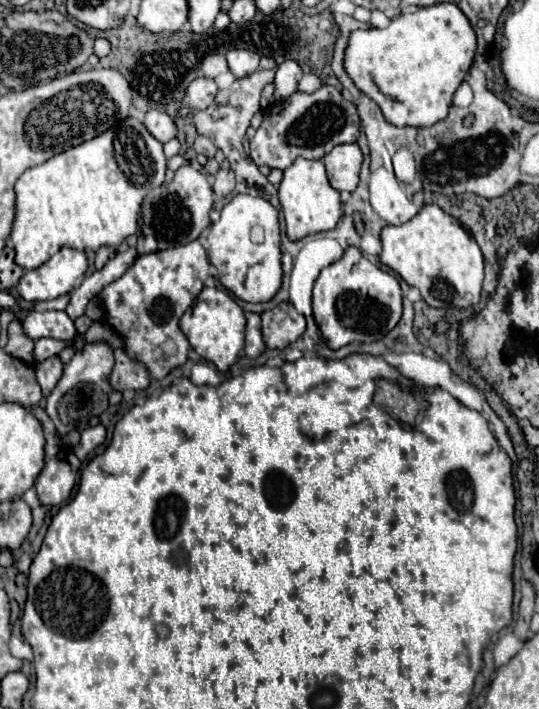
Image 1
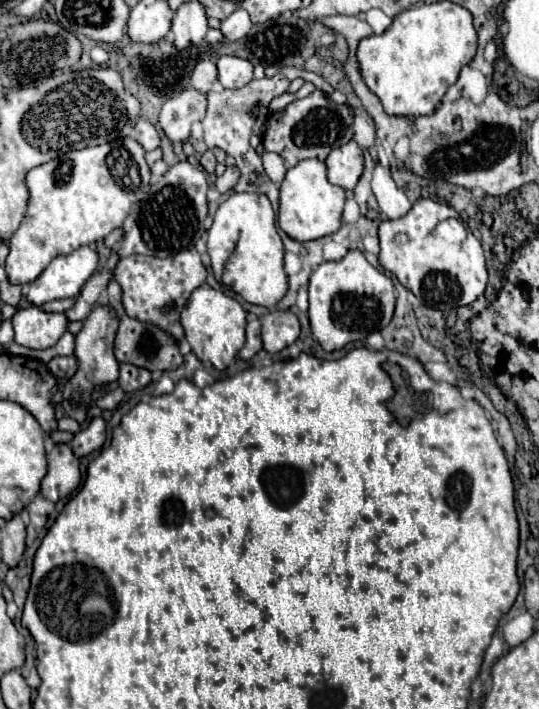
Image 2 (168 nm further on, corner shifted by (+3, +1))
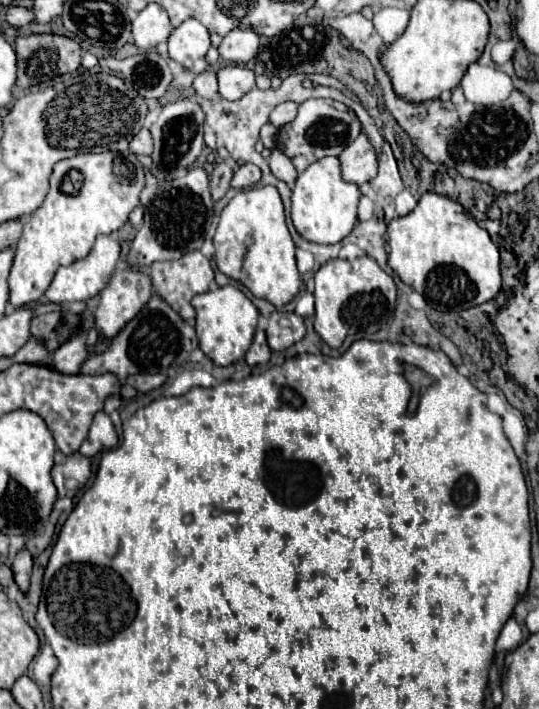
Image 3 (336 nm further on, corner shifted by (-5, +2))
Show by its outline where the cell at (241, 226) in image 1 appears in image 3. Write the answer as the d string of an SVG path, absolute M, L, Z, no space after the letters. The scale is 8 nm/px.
M251 187L235 195L219 215L213 245L217 269L239 279L255 297L267 299L281 309L299 295L301 275L295 265L295 243L287 229L283 203L275 187Z

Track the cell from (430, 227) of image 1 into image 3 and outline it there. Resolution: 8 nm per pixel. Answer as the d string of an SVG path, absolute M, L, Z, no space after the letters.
M425 193L409 215L397 217L387 225L387 235L391 247L389 267L437 311L477 307L493 299L501 289L497 245L461 203L445 195Z

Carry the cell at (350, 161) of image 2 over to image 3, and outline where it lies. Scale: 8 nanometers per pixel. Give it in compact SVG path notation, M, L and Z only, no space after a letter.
M361 133L349 147L343 149L339 161L345 181L363 185L377 175L377 153L365 133Z

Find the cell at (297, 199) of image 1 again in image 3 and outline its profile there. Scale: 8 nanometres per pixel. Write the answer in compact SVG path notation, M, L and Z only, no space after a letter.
M325 157L317 163L309 165L303 173L299 173L293 187L293 209L291 219L299 235L313 243L339 243L343 241L357 223L357 203L361 199L361 191L355 183L347 183L341 179L339 159Z

